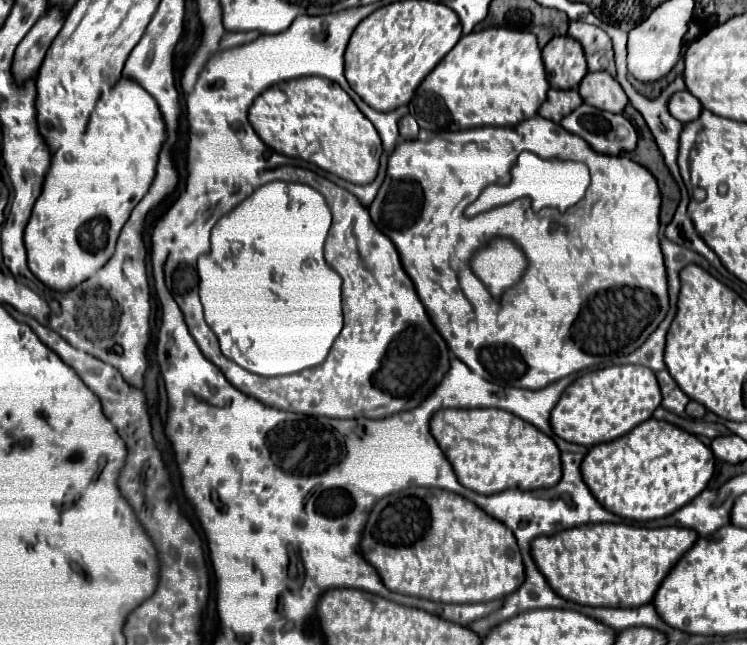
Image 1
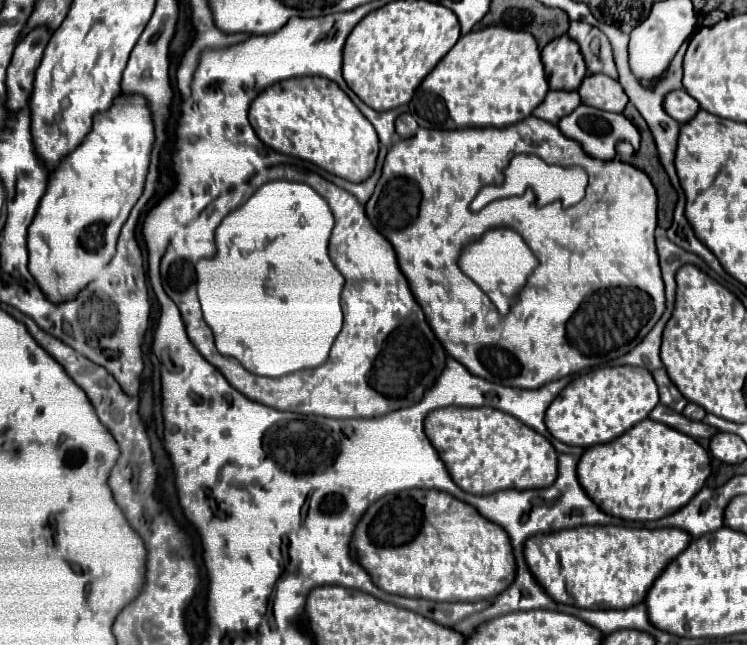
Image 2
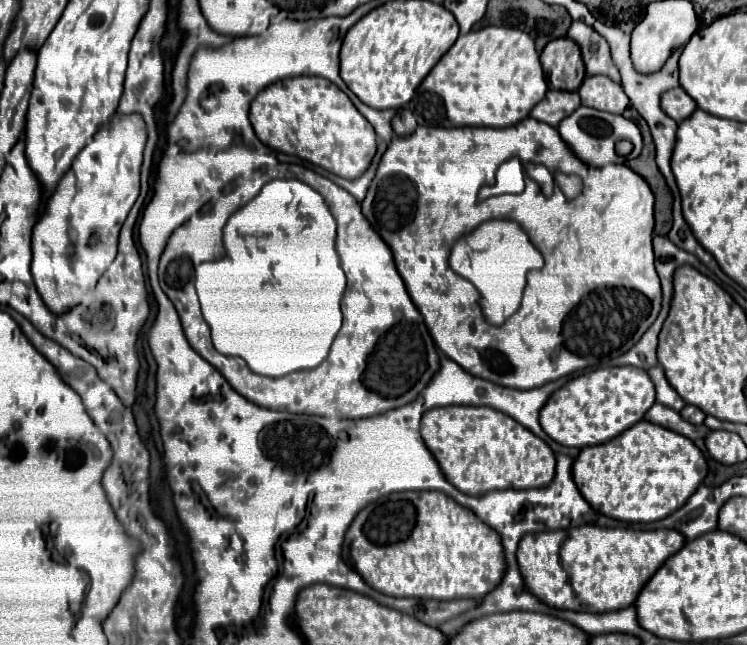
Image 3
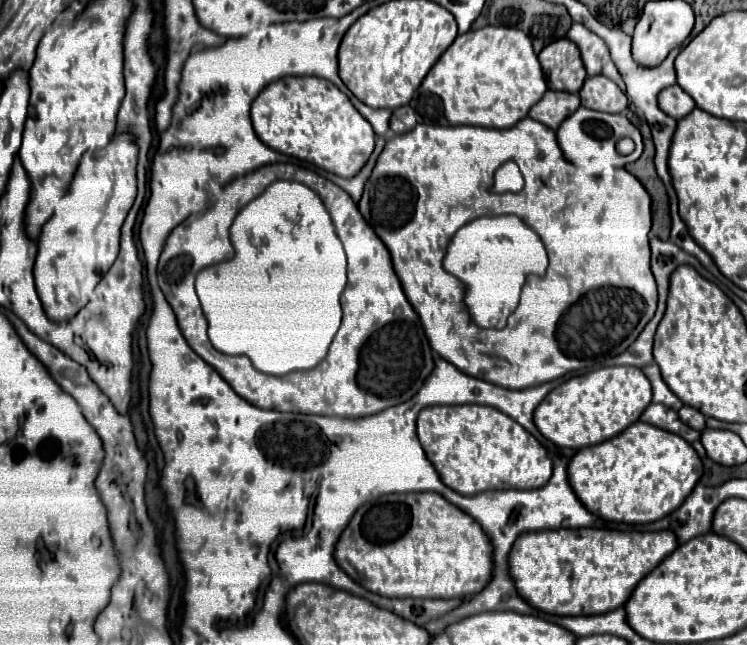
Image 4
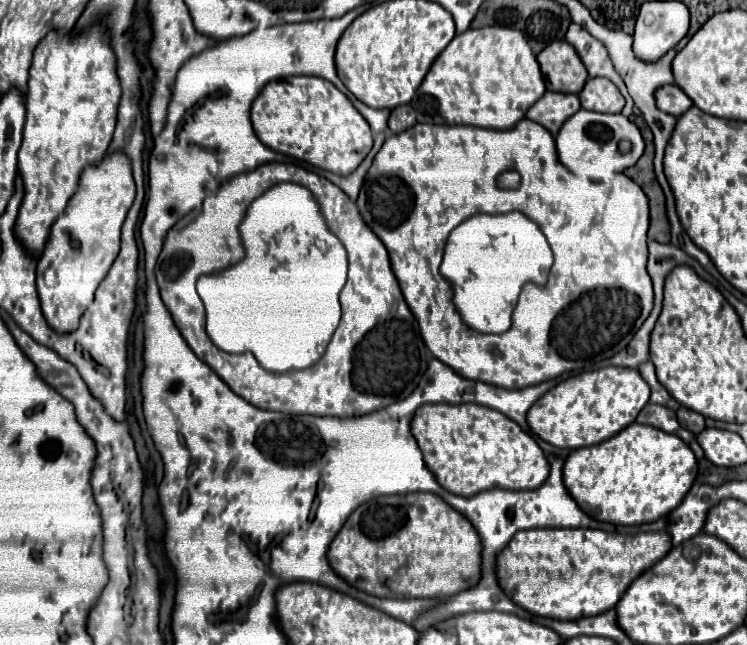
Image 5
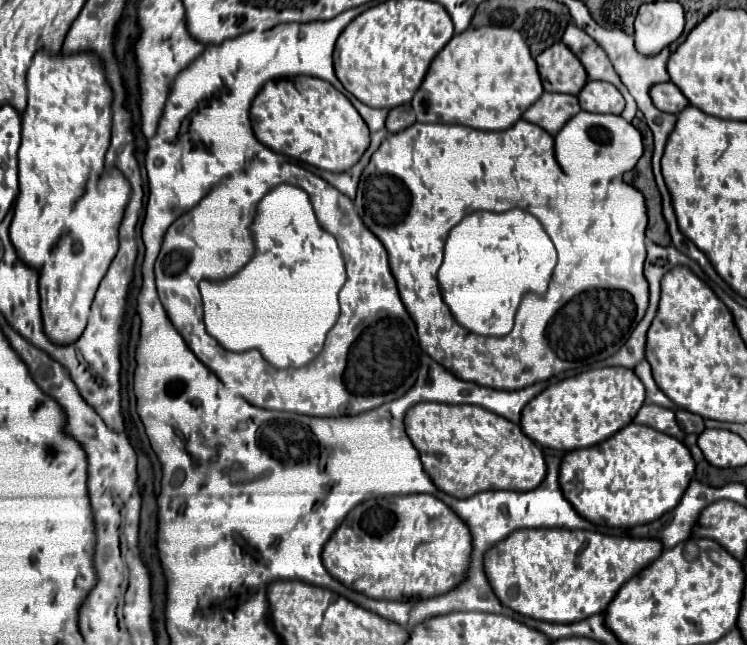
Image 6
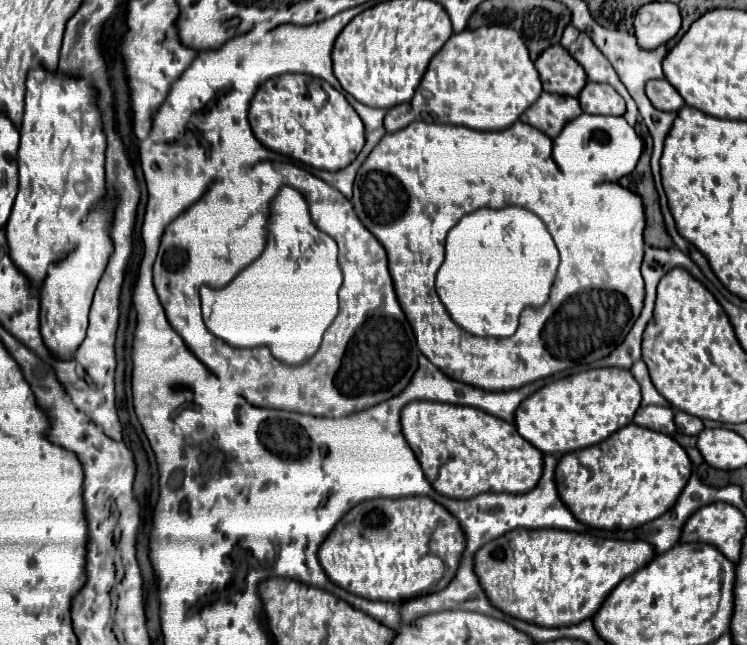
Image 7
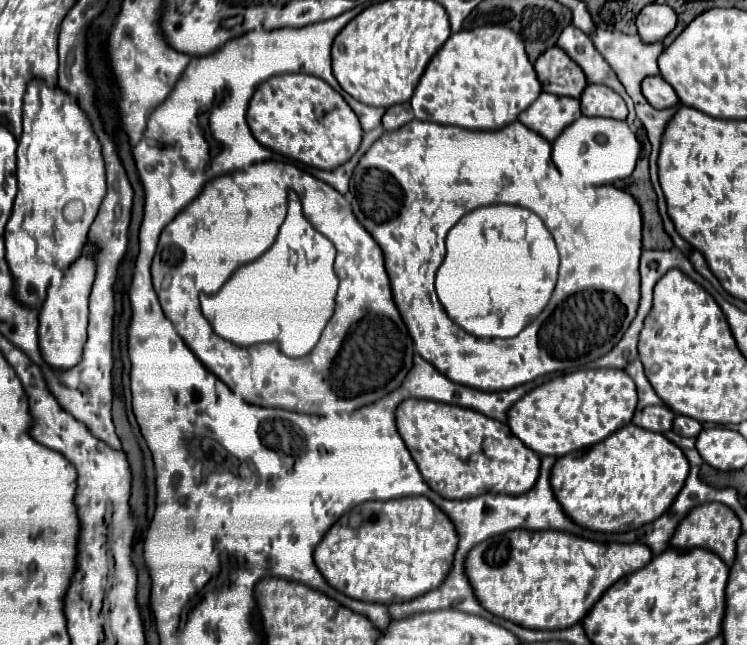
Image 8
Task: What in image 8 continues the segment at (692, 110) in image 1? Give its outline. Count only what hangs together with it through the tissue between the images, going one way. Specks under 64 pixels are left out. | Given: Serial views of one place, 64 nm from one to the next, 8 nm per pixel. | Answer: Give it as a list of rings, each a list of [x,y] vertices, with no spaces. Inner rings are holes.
[[[646,76],[642,82],[642,92],[644,98],[654,106],[654,108],[670,108],[678,104],[678,96],[670,84],[662,80],[662,76]]]

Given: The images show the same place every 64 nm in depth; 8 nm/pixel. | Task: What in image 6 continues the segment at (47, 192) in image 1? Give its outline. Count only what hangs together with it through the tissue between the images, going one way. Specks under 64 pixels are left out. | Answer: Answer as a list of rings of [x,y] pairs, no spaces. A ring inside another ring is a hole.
[[[118,170],[104,172],[100,180],[88,182],[86,194],[64,220],[64,224],[68,226],[66,236],[60,238],[48,262],[40,270],[38,284],[42,324],[46,336],[58,346],[74,344],[74,340],[82,336],[86,328],[86,318],[96,288],[118,252],[118,226],[122,220],[124,204],[128,204],[128,196],[128,180],[124,180]]]

